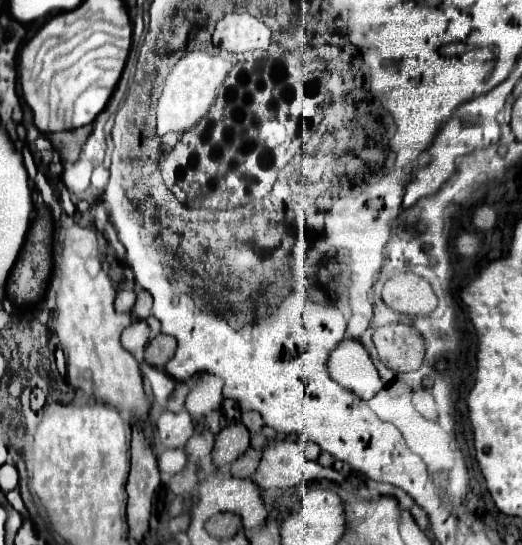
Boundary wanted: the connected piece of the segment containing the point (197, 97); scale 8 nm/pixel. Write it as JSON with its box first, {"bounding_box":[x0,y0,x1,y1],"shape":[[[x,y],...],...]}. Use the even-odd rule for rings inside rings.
{"bounding_box":[158,51,232,137],"shape":[[[190,51],[188,55],[184,55],[170,71],[158,101],[158,135],[160,137],[168,133],[182,135],[190,127],[194,127],[214,105],[218,91],[224,85],[224,79],[230,73],[230,69],[232,61],[210,55],[206,51]]]}

